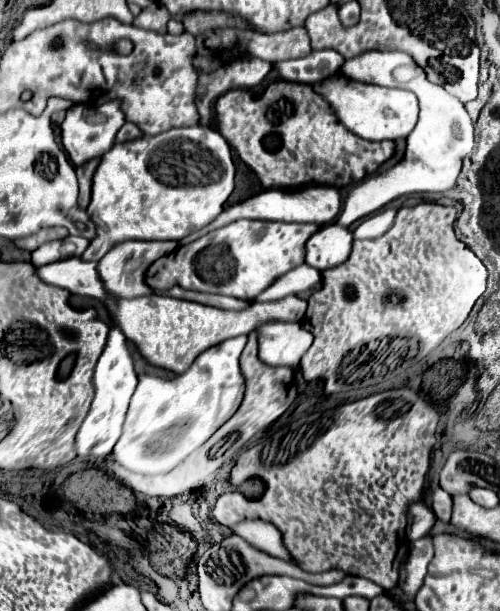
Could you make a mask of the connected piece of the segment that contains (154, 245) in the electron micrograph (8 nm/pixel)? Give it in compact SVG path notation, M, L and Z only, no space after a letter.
M131 240L116 245L98 261L98 273L100 279L104 281L104 287L116 295L116 297L140 297L140 295L150 295L150 287L144 283L144 273L146 269L160 259L162 255L172 253L178 247L178 241L137 241Z

